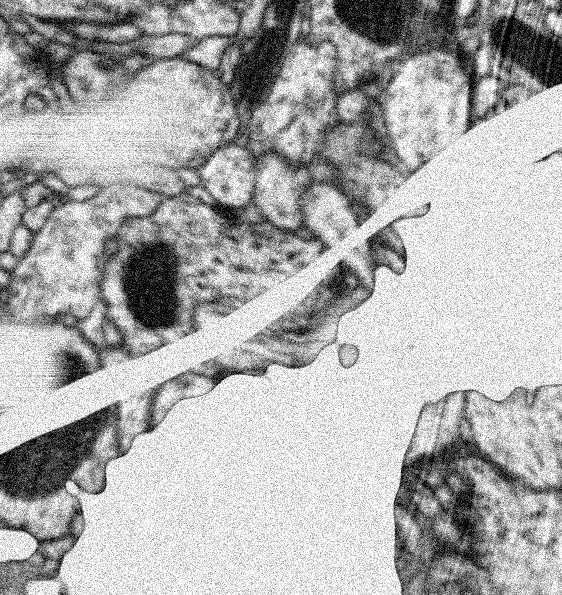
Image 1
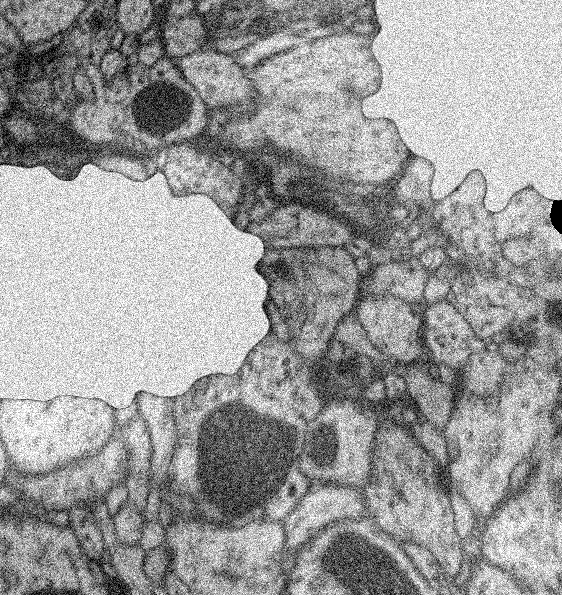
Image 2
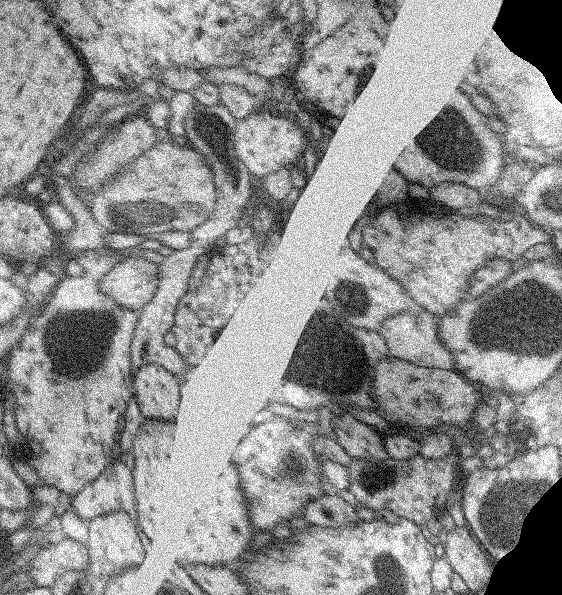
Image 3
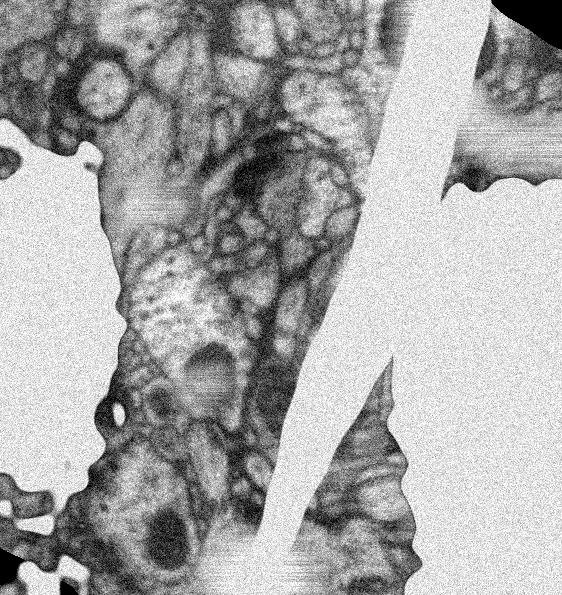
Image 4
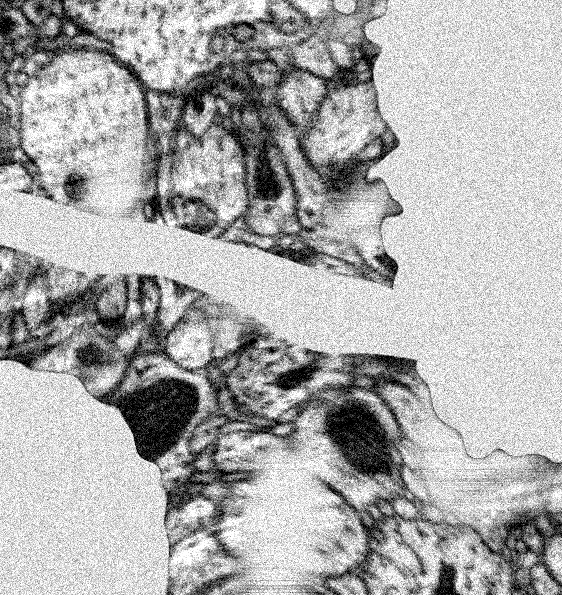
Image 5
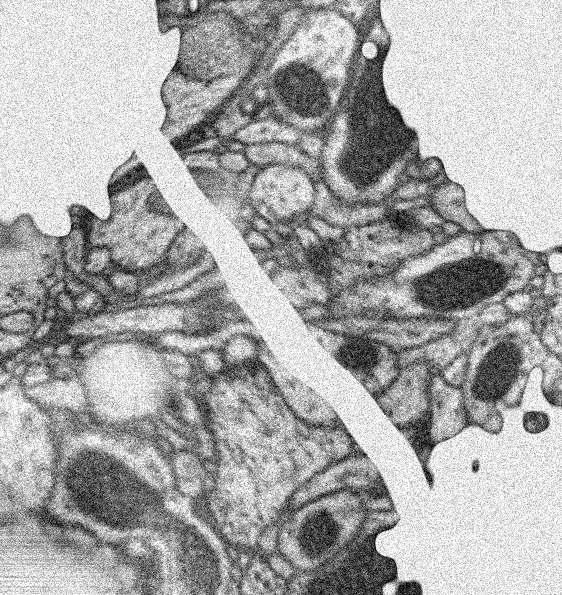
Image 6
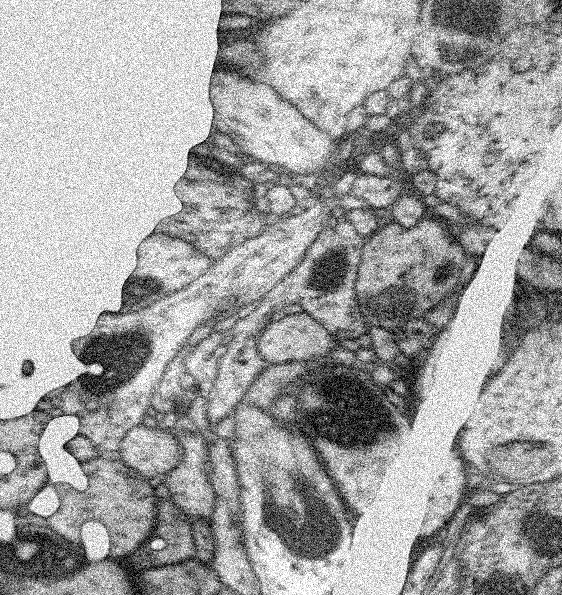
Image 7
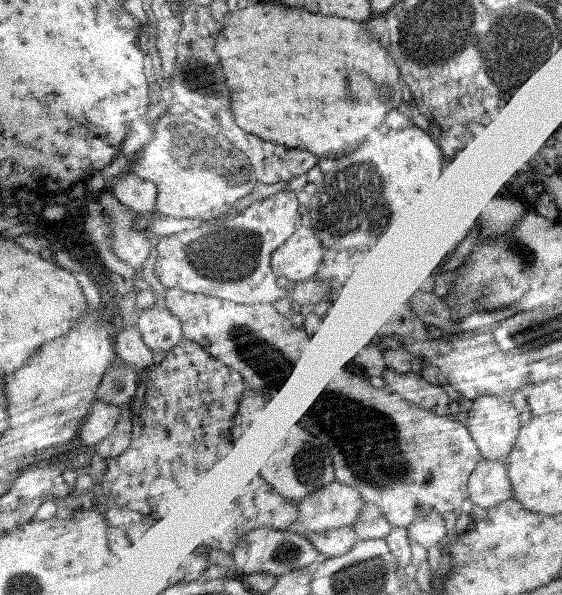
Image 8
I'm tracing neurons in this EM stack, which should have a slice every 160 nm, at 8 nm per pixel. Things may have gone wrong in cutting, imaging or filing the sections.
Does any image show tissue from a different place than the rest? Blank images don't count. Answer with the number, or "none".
4

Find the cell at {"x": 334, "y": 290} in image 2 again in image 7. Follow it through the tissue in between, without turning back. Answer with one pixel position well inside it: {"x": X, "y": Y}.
{"x": 402, "y": 269}

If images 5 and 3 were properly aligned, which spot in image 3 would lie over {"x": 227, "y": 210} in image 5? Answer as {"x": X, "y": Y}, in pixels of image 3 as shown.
{"x": 186, "y": 209}

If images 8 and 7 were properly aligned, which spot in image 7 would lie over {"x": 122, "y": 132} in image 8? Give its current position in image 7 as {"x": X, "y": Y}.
{"x": 471, "y": 193}

